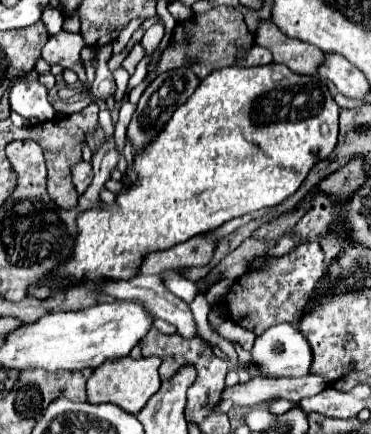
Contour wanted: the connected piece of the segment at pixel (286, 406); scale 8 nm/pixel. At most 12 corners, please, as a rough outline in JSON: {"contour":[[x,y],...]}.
{"contour":[[272,400],[270,414],[282,416],[300,406],[290,400]]}

